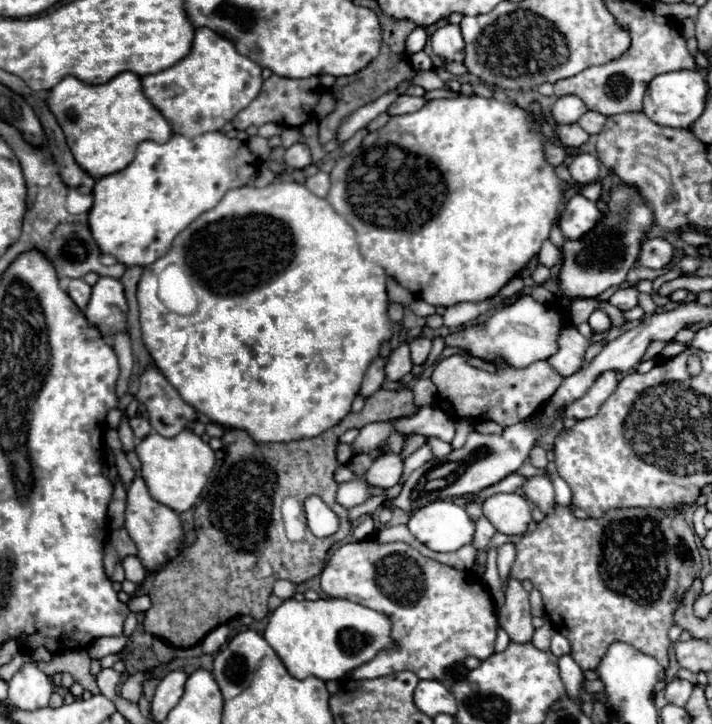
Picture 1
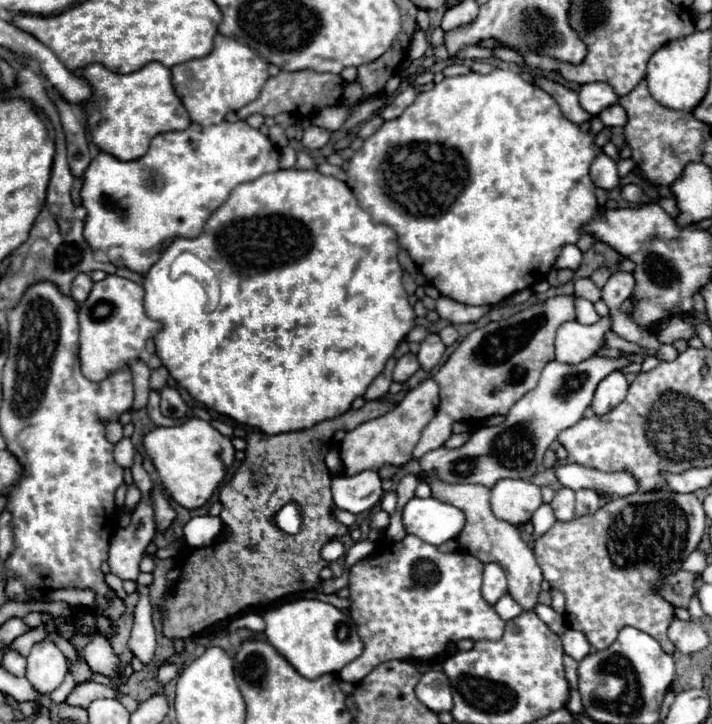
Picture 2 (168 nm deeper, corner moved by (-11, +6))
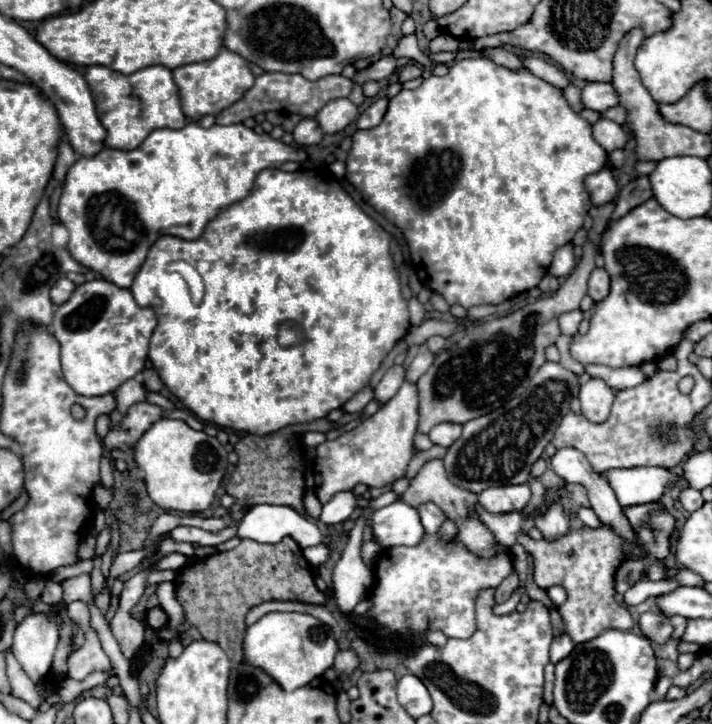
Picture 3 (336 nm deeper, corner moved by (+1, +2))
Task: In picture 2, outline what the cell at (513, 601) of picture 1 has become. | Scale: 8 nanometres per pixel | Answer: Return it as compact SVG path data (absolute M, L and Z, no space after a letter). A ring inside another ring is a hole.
M436 476L428 478L428 484L432 486L432 496L438 500L444 500L448 504L456 504L456 508L464 510L468 516L468 524L464 532L460 534L458 542L460 548L478 560L484 562L496 562L500 568L504 568L506 578L508 578L508 592L510 596L526 610L534 610L538 604L538 594L540 594L540 582L542 582L542 570L534 560L532 548L522 540L520 530L504 520L498 520L492 510L490 510L490 488L480 486L480 484L444 484Z

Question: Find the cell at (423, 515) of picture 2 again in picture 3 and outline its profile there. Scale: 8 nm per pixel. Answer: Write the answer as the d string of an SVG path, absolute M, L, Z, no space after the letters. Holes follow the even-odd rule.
M402 500L374 510L368 522L372 526L374 540L378 540L382 548L416 546L424 536L424 528L416 508L404 504Z

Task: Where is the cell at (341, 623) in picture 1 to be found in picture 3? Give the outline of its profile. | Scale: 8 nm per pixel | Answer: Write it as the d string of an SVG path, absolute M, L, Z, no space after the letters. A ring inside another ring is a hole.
M270 612L246 628L244 634L244 662L264 670L286 692L306 686L310 680L322 676L338 652L332 630L310 614L298 612Z

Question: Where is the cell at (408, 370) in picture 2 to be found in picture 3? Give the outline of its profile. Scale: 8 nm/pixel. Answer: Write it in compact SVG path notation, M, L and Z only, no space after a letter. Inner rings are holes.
M390 366L386 370L386 374L382 376L382 380L378 382L378 386L374 388L374 398L380 404L386 404L400 388L400 384L404 382L404 366Z

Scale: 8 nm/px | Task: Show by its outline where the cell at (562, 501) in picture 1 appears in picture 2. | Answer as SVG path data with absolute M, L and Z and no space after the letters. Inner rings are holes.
M588 488L576 490L576 516L592 514L598 508L600 508L600 496L594 490L588 490Z

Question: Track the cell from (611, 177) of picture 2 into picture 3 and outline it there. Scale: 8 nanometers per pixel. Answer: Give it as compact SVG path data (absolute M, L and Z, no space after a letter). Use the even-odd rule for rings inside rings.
M608 168L596 172L596 174L590 174L586 180L586 190L592 198L592 204L594 206L604 206L608 202L612 202L618 194L618 186L616 186L616 180L612 176L612 172Z

